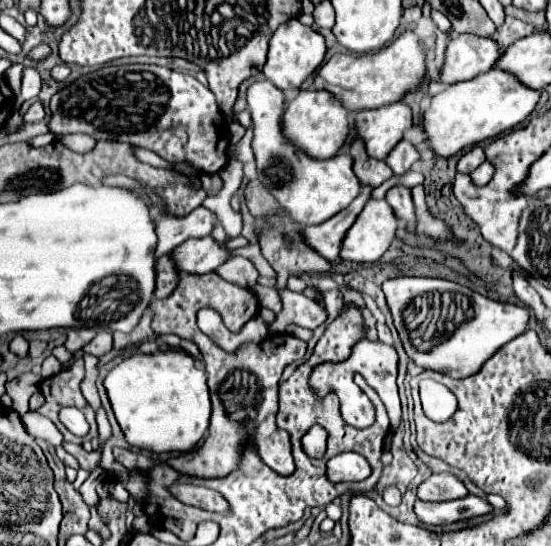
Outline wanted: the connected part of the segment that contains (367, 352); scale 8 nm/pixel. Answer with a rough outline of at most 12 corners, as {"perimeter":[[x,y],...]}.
{"perimeter":[[367,339],[347,361],[379,393],[391,429],[401,423],[397,351]]}

